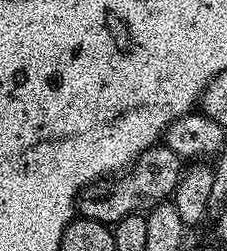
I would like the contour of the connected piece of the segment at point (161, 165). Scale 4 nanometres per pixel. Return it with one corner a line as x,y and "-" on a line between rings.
165,145
150,147
139,155
130,169
86,187
77,200
78,214
98,223
114,225
130,215
146,213
174,196
184,170
185,161
177,153
173,153
173,149

